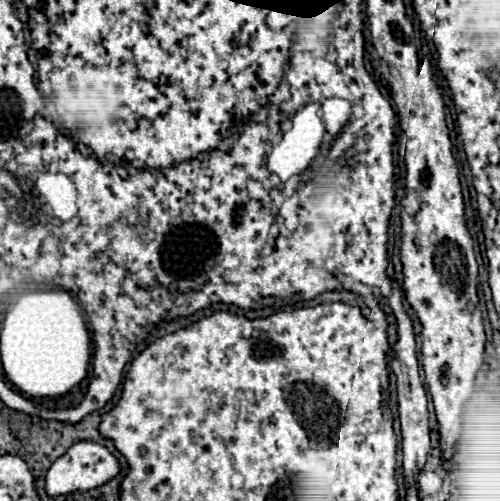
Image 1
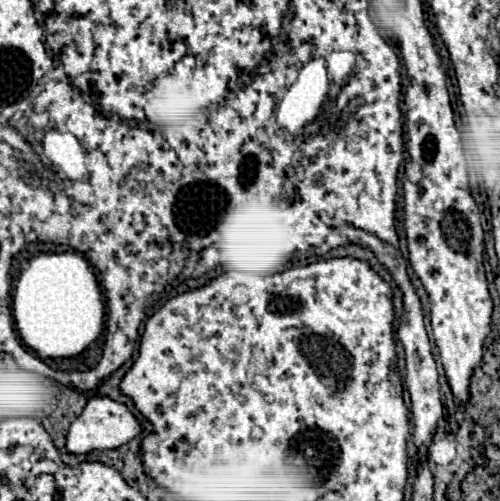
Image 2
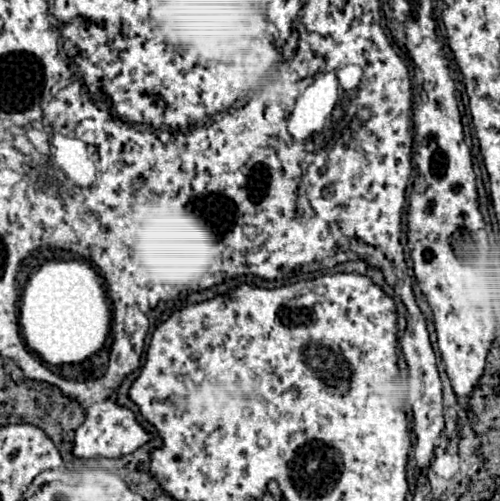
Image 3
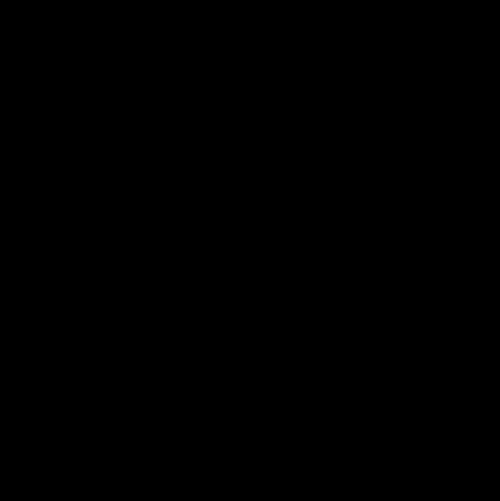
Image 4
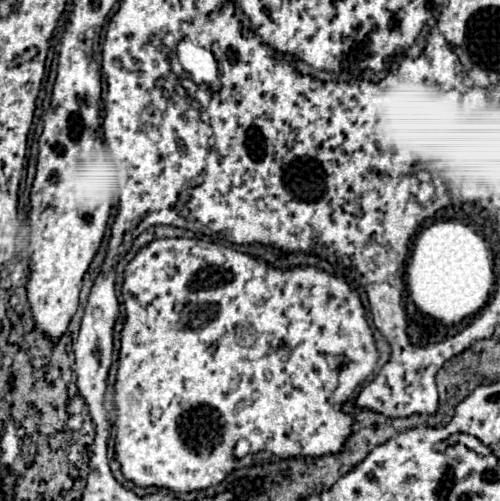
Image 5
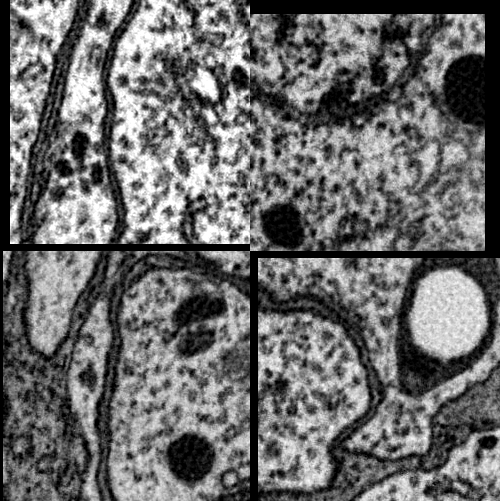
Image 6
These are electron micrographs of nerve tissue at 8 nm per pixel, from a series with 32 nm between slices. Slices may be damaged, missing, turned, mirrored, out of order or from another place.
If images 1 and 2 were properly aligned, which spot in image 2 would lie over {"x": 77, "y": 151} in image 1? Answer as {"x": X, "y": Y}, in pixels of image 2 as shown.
{"x": 85, "y": 111}

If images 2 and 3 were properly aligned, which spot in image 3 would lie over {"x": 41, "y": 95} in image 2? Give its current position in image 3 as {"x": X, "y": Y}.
{"x": 52, "y": 101}

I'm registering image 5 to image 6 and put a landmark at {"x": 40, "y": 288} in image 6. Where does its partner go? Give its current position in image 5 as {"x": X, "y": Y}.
{"x": 47, "y": 263}

